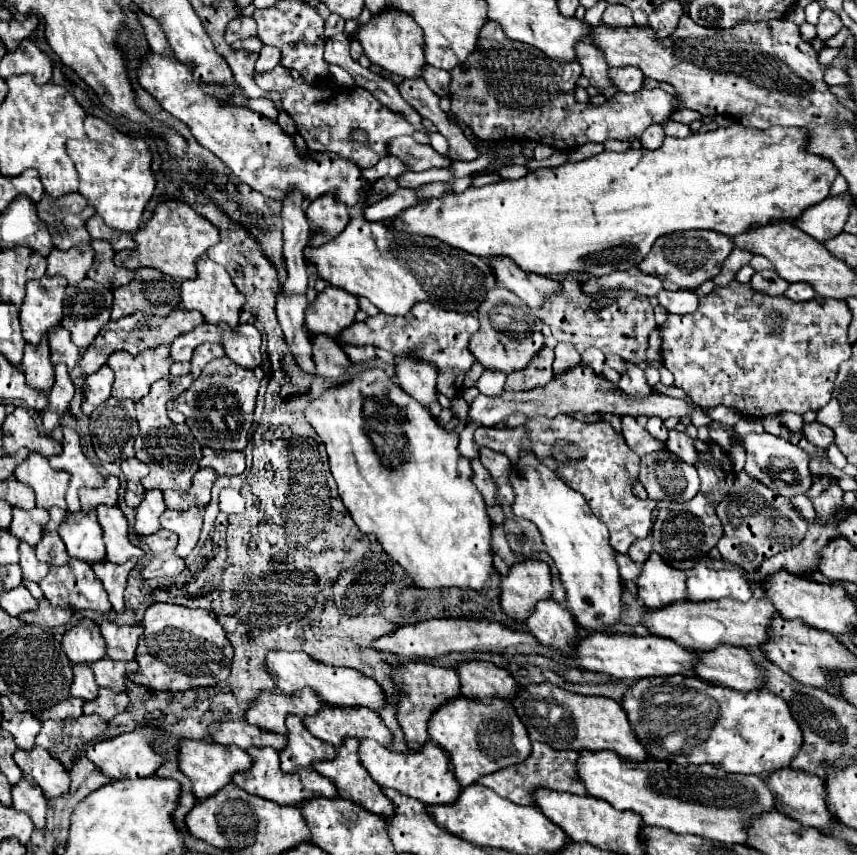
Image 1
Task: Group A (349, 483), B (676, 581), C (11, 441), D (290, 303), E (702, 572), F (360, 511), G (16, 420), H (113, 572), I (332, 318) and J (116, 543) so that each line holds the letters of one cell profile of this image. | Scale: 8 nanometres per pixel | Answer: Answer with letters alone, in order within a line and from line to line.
A F
B
C G
D
E
H
I
J

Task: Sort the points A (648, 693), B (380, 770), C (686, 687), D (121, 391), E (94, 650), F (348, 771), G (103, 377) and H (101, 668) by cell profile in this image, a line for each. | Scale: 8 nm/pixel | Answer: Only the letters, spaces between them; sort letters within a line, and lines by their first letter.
A C
B
D
E
F
G
H

